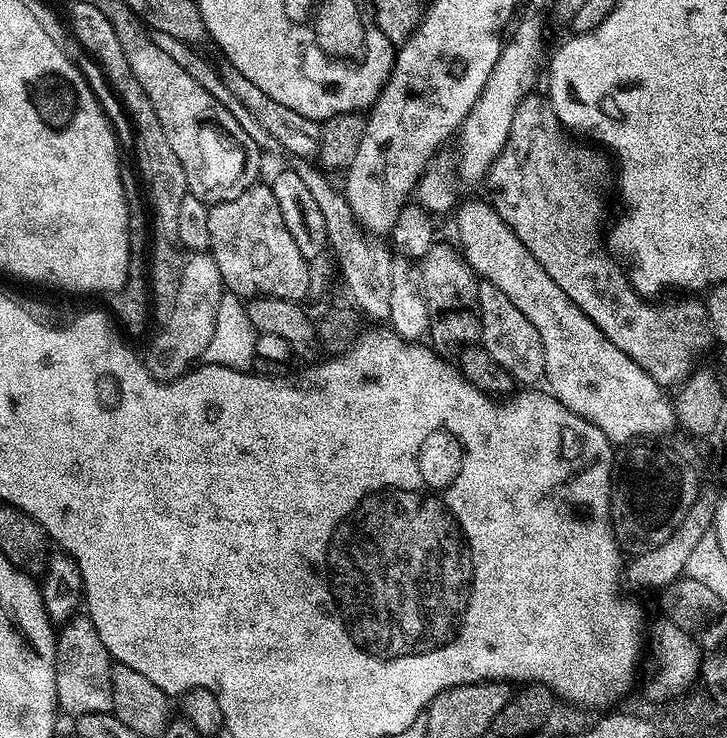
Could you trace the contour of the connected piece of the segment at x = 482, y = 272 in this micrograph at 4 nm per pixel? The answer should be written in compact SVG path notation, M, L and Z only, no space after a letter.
M476 202L468 205L458 216L456 232L460 235L459 251L477 277L498 286L498 290L502 290L502 294L506 294L506 298L510 298L510 302L514 302L514 306L518 306L518 310L530 318L530 326L538 330L538 338L544 347L544 380L557 400L561 400L586 422L598 426L617 445L627 445L641 438L660 438L656 436L664 436L672 427L677 427L676 409L673 401L668 401L664 393L667 391L654 378L650 378L650 374L646 374L638 362L622 354L622 350L618 350L618 346L614 346L614 342L610 342L610 338L606 338L598 326L594 326L591 318L564 293L558 282L554 282L554 278L550 278L550 274L538 266L534 254L530 254L530 250L518 242L506 222L500 220L500 215L491 203Z

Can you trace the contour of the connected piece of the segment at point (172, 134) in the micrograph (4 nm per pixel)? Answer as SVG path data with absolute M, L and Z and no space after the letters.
M142 38L137 44L129 43L127 50L130 68L146 90L158 114L158 122L162 122L162 130L166 130L166 138L170 138L170 147L174 154L178 154L178 162L182 162L182 170L186 170L189 193L211 206L226 203L230 199L231 192L228 191L243 176L245 189L255 187L261 179L262 151L226 106L194 82L173 58L162 54L149 39Z

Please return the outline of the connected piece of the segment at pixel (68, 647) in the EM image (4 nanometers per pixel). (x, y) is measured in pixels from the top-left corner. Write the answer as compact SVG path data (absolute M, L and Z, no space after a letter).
M77 614L65 625L56 641L56 702L61 713L69 718L82 714L113 711L112 655L102 646L98 630L87 615Z

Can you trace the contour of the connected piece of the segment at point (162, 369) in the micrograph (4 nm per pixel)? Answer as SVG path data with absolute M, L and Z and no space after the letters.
M196 254L185 261L174 308L164 322L166 328L159 332L148 354L144 356L148 372L152 377L161 382L176 380L203 357L210 339L214 336L214 322L225 290L211 255Z

